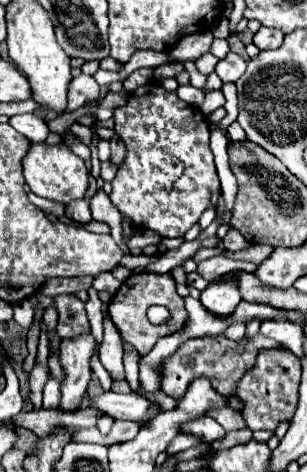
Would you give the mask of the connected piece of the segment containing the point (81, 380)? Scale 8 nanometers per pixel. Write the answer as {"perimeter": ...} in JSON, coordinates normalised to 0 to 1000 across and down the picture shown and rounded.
{"perimeter":[[[300,703],[241,712],[241,720],[208,720],[195,729],[202,775],[215,784],[215,805],[202,809],[202,869],[248,869],[267,852],[280,818],[293,809],[293,754],[306,750],[313,716]]]}

